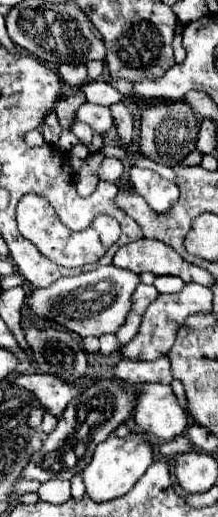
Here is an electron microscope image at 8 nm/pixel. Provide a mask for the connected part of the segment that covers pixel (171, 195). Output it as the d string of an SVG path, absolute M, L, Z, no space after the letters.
M131 167L127 185L135 189L157 213L166 213L179 201L179 187L149 169Z

